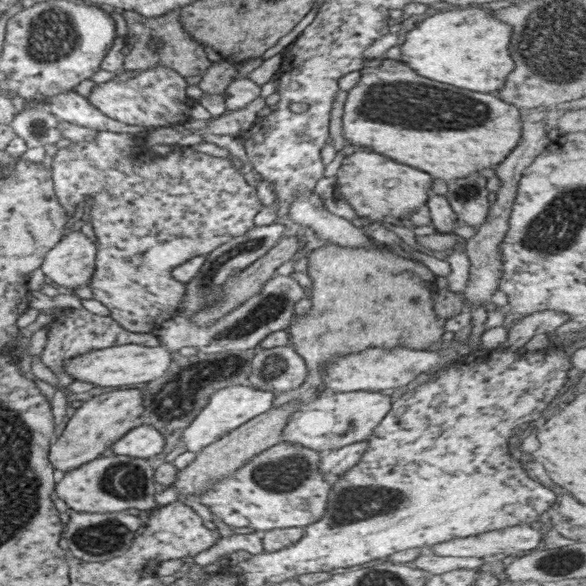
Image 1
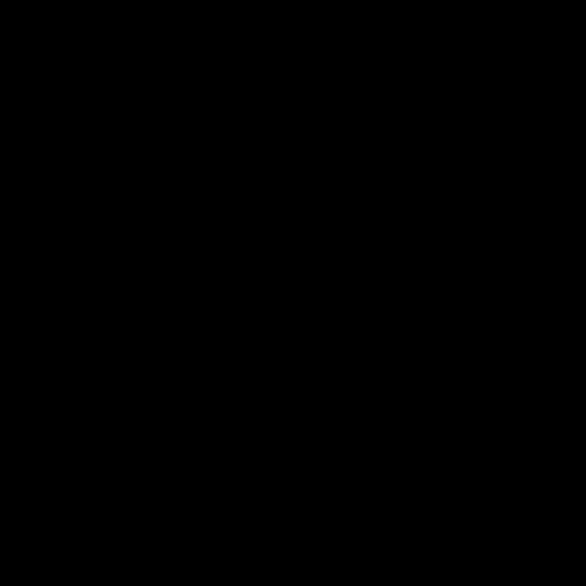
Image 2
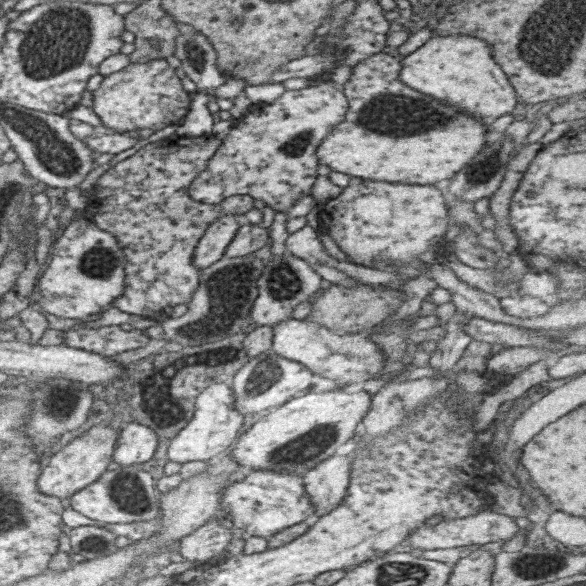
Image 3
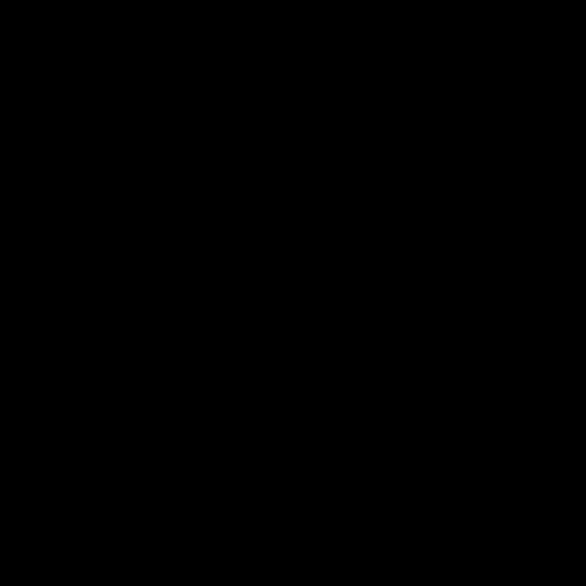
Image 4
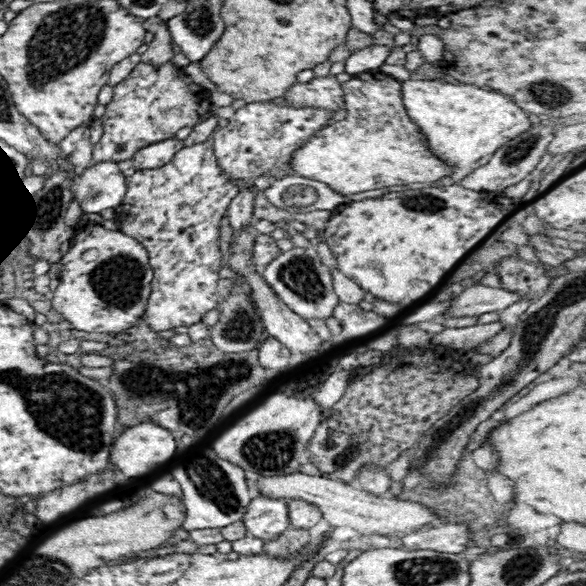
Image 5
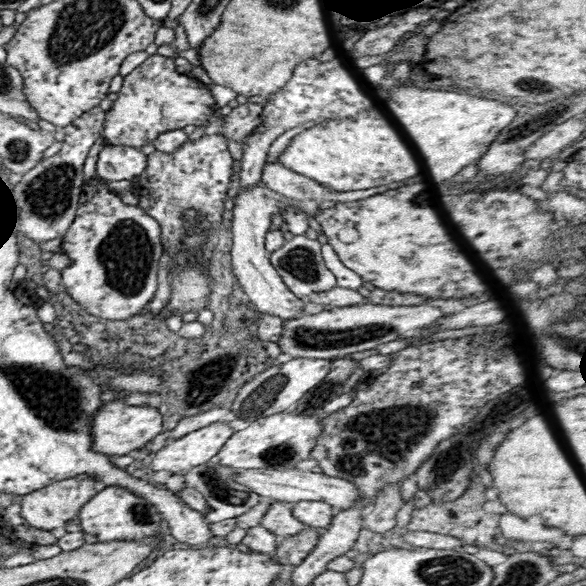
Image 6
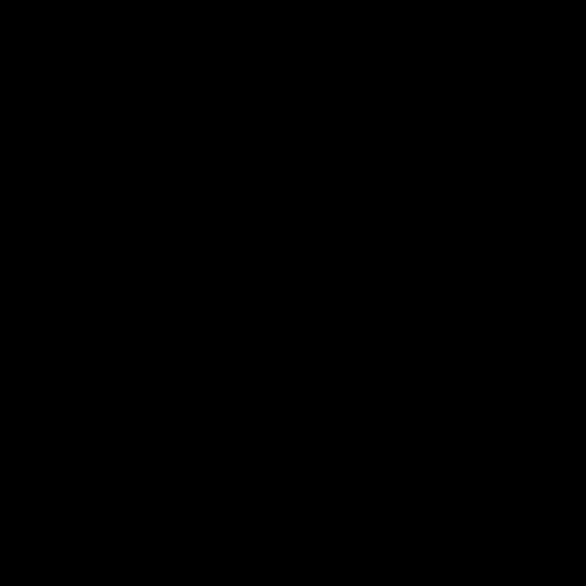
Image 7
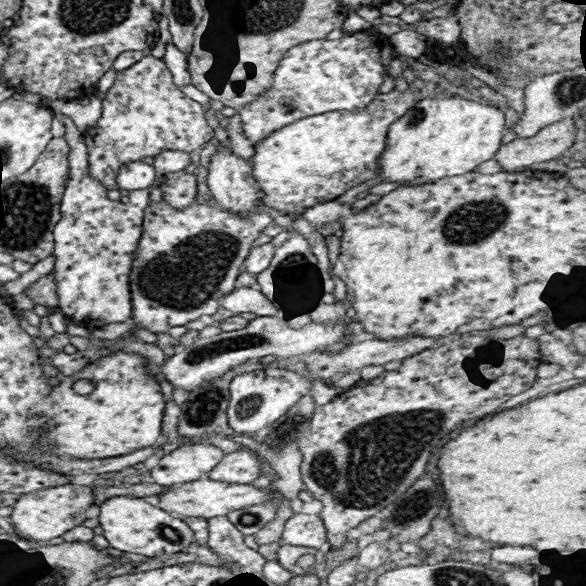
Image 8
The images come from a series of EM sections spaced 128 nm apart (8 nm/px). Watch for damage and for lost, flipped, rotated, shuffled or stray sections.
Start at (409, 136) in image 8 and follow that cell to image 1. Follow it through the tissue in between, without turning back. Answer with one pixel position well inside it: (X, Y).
(466, 50)

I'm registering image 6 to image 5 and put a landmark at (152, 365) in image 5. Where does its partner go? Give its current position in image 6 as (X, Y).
(147, 356)

